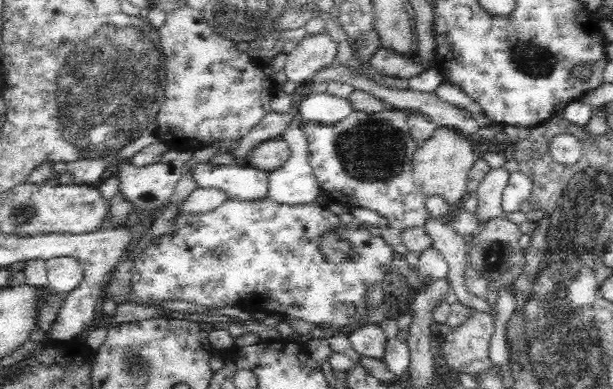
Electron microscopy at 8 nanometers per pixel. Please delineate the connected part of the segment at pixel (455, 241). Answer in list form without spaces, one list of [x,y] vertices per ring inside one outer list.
[[[429,216],[424,224],[427,234],[432,238],[434,246],[448,262],[447,285],[454,292],[458,301],[481,312],[489,312],[494,306],[486,298],[473,296],[464,282],[464,271],[468,266],[468,238],[460,235],[451,227],[449,221],[435,219]]]

